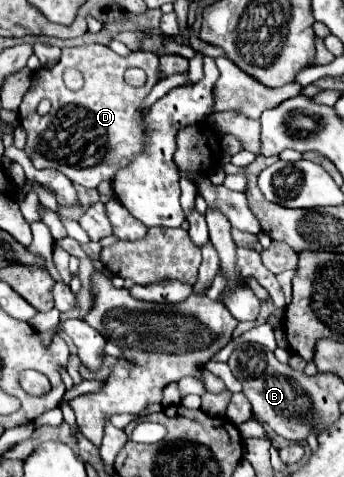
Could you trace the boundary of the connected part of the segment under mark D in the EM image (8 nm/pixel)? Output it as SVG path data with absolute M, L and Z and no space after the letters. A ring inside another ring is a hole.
M101 44L63 48L61 60L53 68L39 68L33 72L31 88L19 106L19 122L27 132L25 154L31 158L33 166L37 170L55 168L71 182L79 182L87 188L111 182L117 170L127 166L143 148L143 114L139 112L139 104L157 84L157 72L159 58L151 52L139 50L129 56L119 56ZM131 66L147 72L147 84L143 88L125 84L123 72ZM65 68L77 68L83 74L83 88L69 90L63 84ZM45 98L51 102L51 110L39 116L37 106Z

